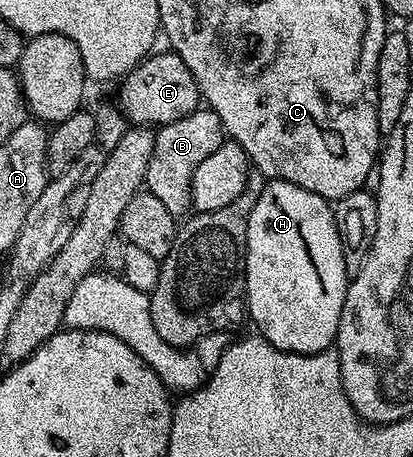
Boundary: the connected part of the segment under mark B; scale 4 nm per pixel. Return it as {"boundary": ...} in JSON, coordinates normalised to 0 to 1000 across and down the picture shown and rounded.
{"boundary":[[[479,236],[462,254],[443,254],[443,263],[424,263],[414,271],[387,278],[378,287],[375,333],[366,341],[366,359],[356,368],[351,407],[358,422],[370,425],[424,473],[462,451],[462,385],[472,385],[472,368],[521,333],[550,295],[535,276],[530,254],[504,236]]]}

